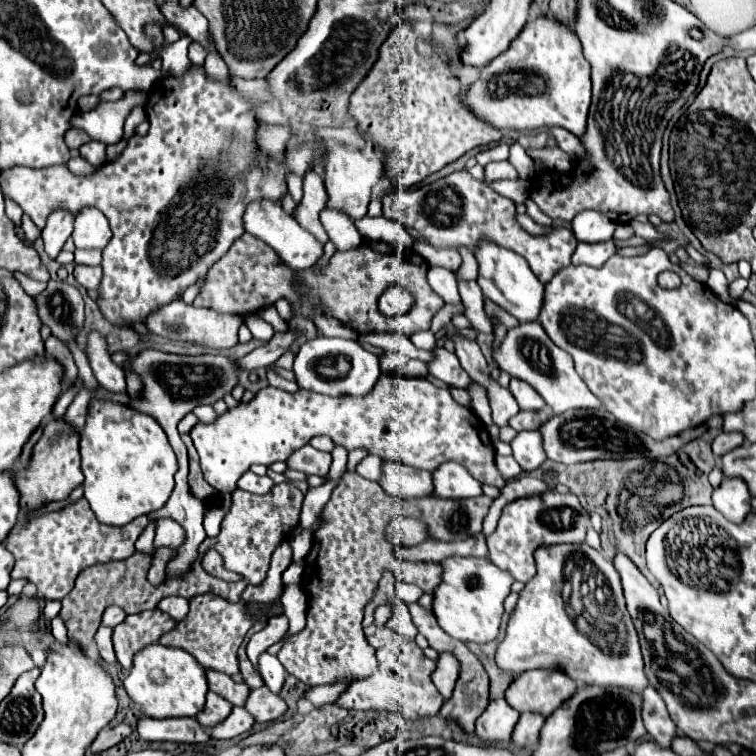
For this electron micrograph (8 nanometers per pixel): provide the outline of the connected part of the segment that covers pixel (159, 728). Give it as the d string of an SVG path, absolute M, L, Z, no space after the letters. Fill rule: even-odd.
M142 717L138 721L138 733L146 741L174 741L174 743L206 743L210 739L208 731L198 725L194 717L166 719L158 721L152 717Z

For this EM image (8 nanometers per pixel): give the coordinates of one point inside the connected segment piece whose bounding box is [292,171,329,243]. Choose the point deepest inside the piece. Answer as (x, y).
(307, 213)

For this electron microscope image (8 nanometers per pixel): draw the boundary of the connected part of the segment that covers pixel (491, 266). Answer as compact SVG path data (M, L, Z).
M482 243L476 251L476 259L480 265L478 285L482 287L482 293L490 301L494 301L502 309L506 309L510 315L514 315L518 321L538 321L538 313L542 309L544 285L530 271L526 259L522 259L518 253L514 253L510 249L502 249L492 243Z

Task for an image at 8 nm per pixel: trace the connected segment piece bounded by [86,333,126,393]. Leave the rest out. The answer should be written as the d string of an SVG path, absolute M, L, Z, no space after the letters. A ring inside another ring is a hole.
M90 333L86 353L88 353L90 367L92 367L98 383L110 393L124 393L126 391L124 369L120 365L112 363L112 359L106 351L106 341L102 339L100 333Z

